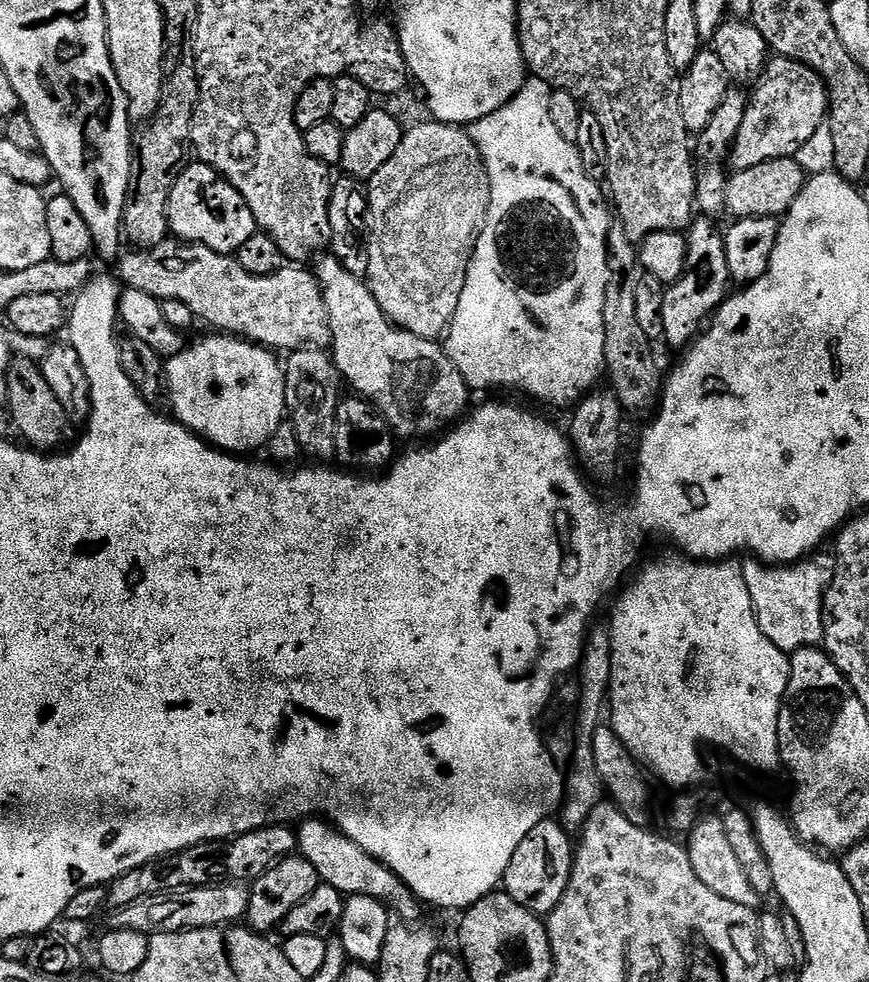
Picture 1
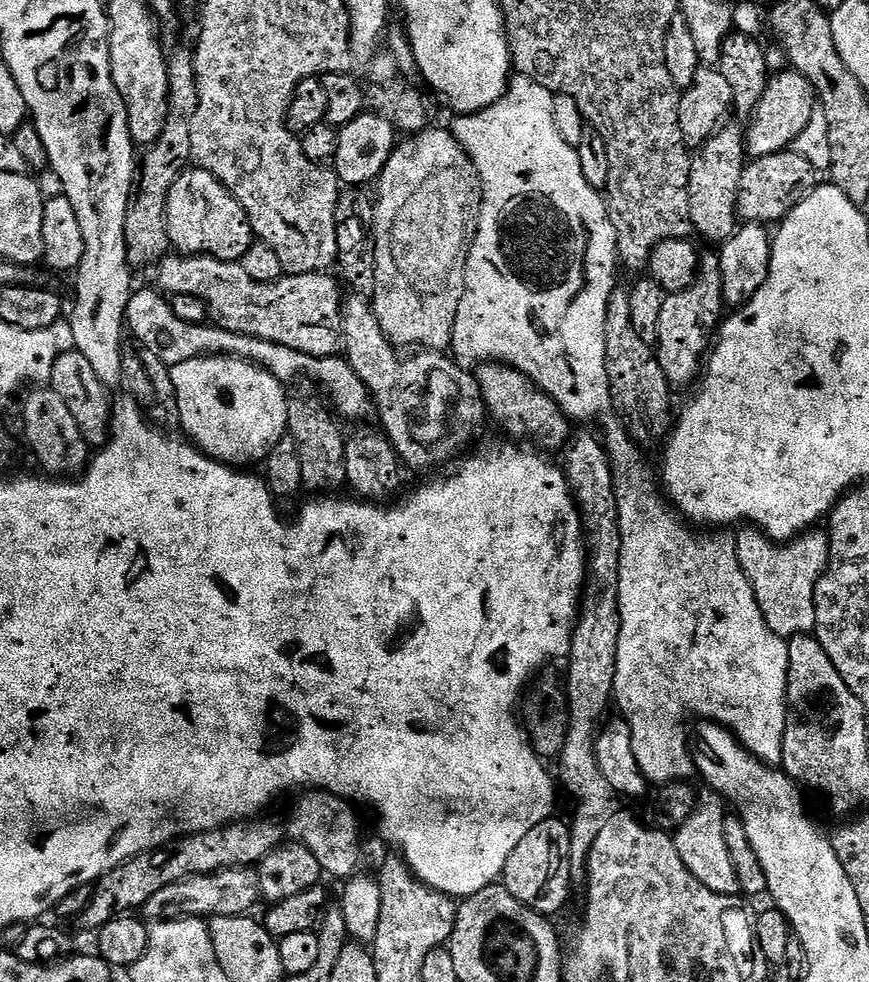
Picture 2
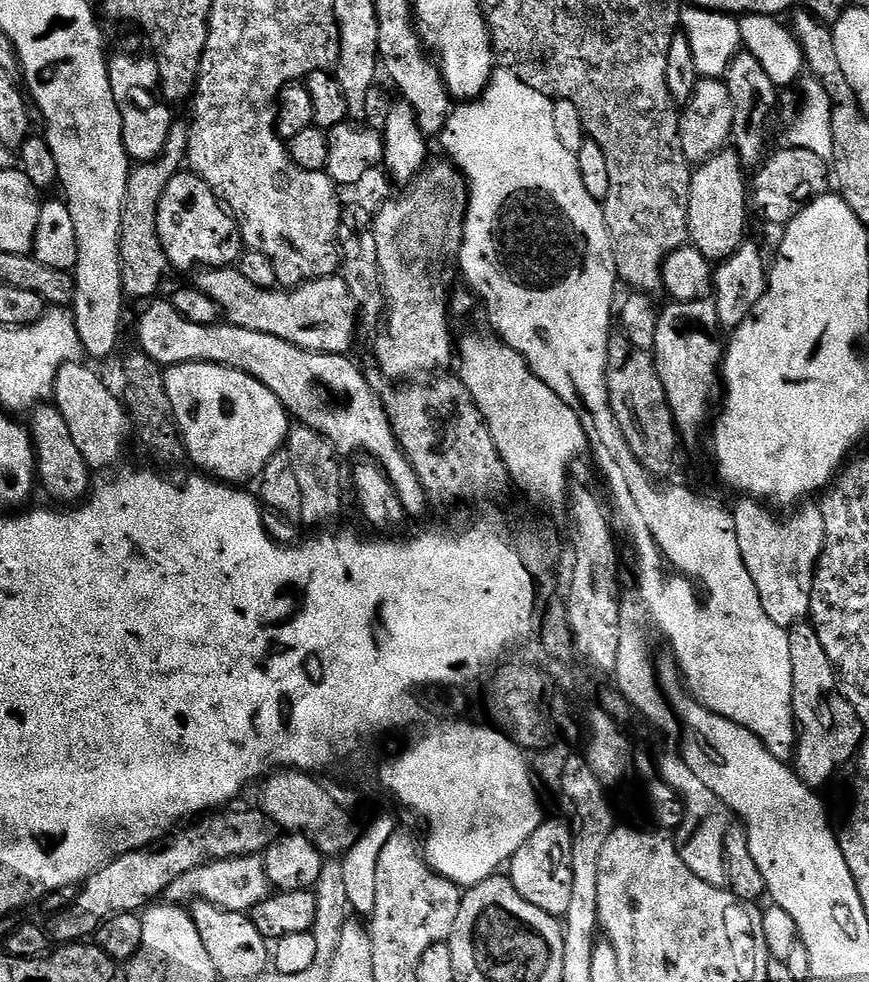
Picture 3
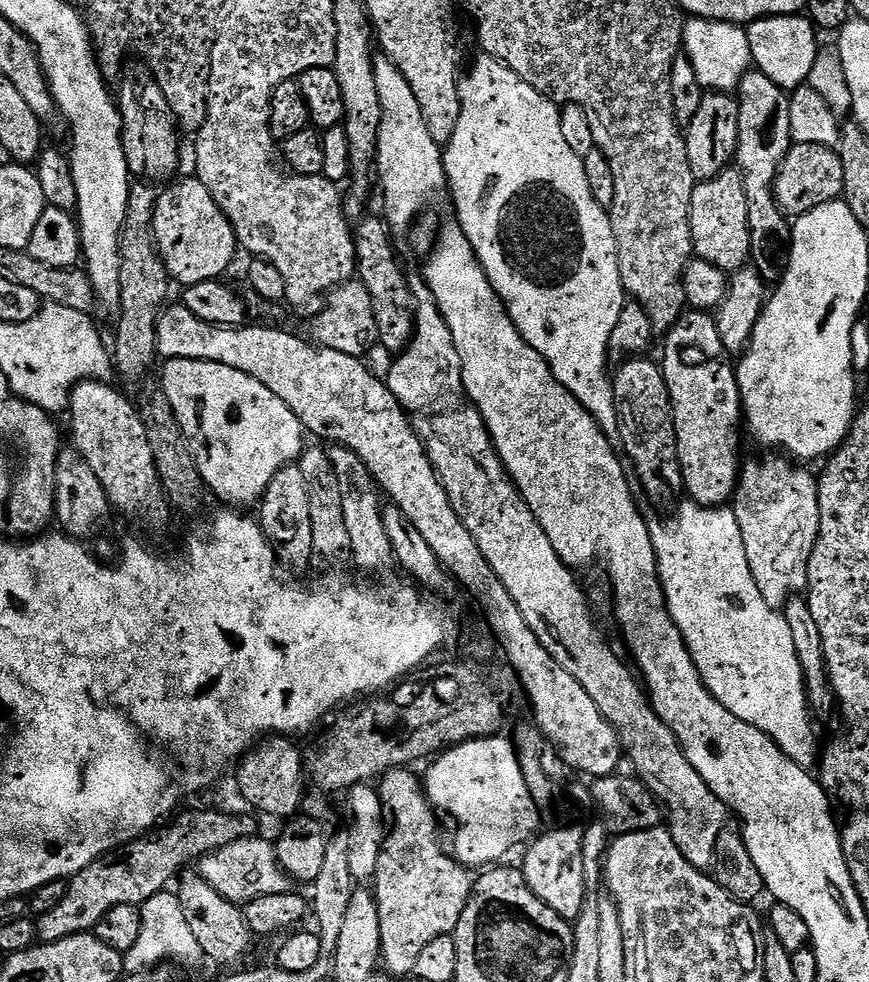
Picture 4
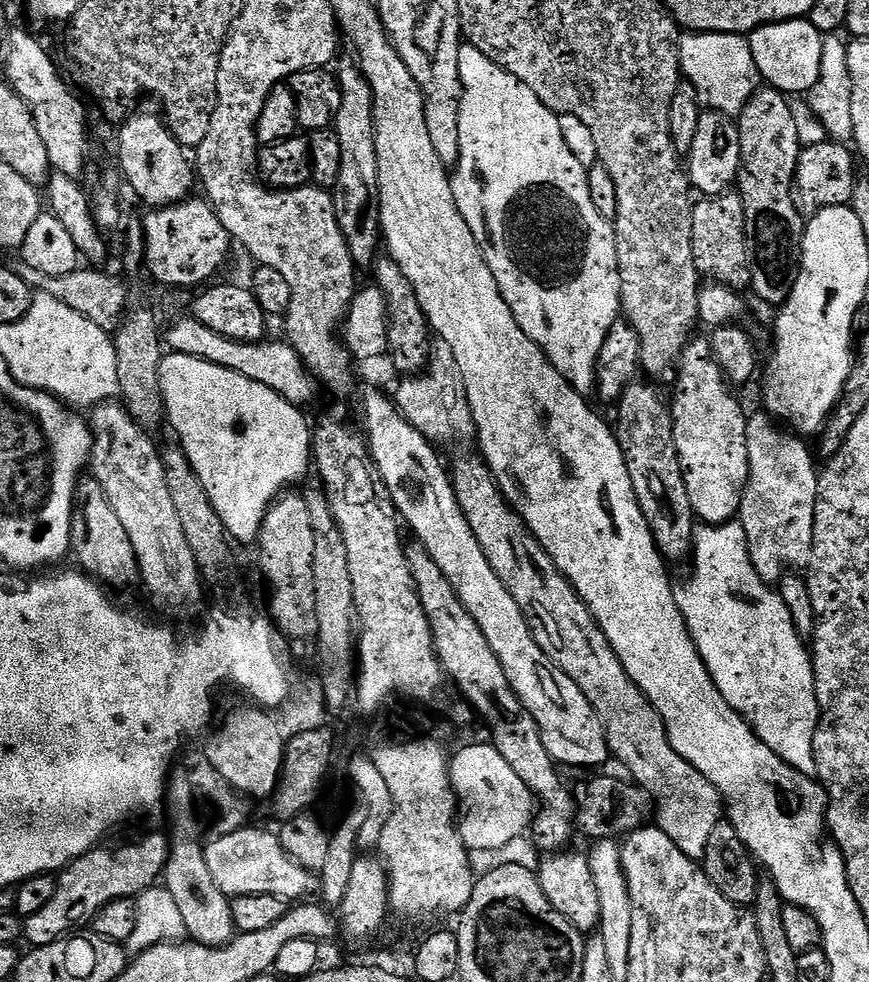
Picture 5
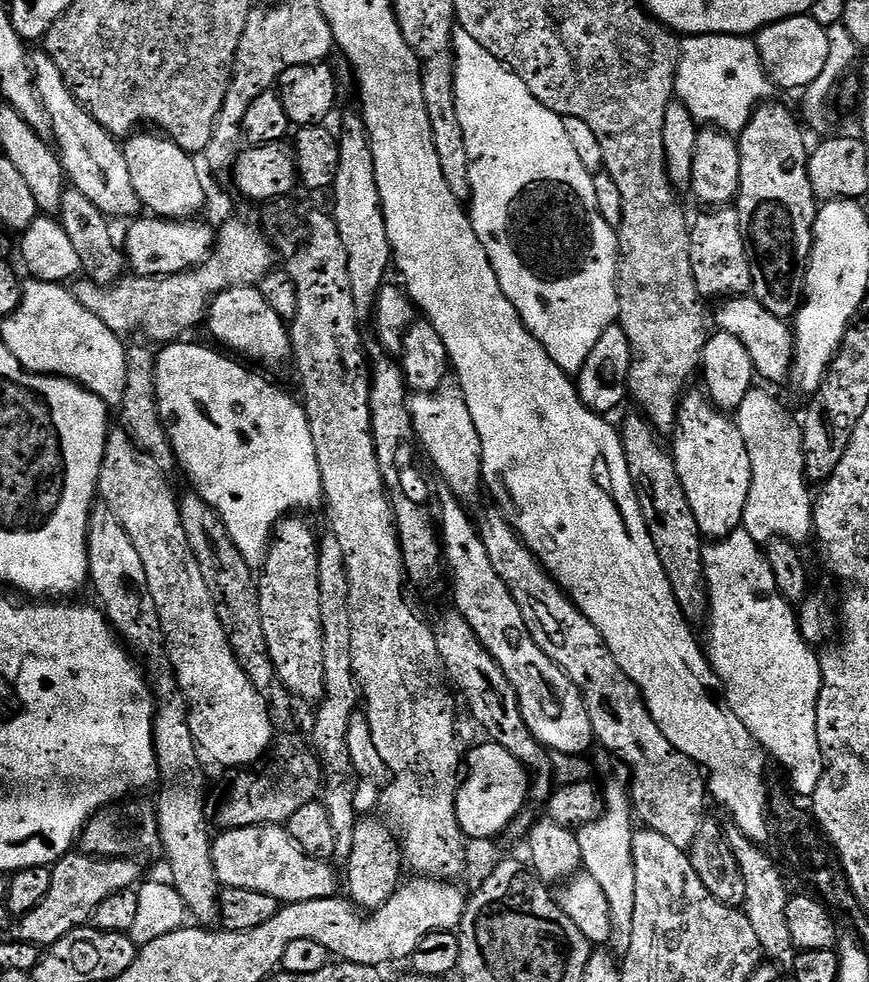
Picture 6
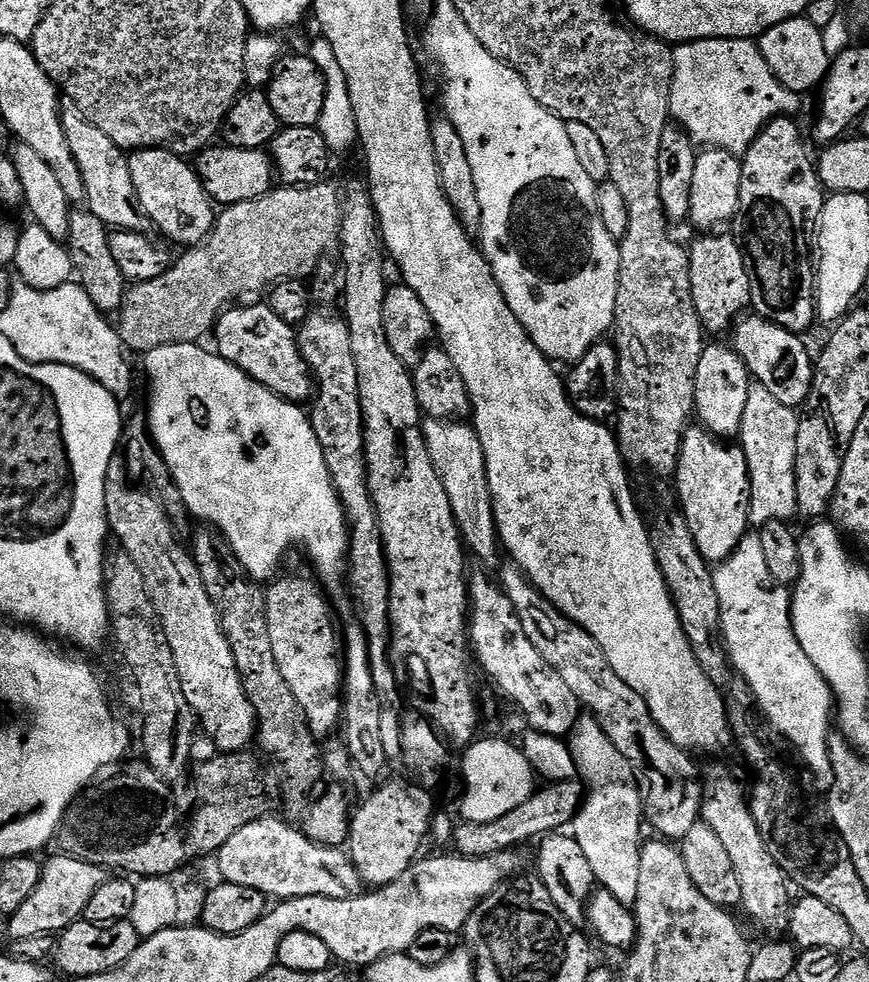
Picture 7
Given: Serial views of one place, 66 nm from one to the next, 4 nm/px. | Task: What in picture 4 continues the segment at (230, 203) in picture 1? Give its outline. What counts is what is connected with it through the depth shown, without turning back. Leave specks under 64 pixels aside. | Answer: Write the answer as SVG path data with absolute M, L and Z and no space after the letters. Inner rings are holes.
M189 178L189 180L182 181L181 184L176 183L169 183L165 187L169 188L157 195L154 222L152 223L156 248L160 251L162 262L168 271L168 279L175 283L177 280L184 288L194 286L198 282L220 280L223 272L231 266L236 252L238 253L238 241L230 226L228 216L222 214L218 202L214 202L214 198L210 198L210 190L206 190L206 186L202 186L200 180Z

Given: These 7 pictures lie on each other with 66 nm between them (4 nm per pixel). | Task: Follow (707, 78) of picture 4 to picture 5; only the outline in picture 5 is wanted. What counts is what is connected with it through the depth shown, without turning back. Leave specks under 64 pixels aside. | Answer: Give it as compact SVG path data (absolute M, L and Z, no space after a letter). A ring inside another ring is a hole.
M685 33L680 39L680 67L705 109L733 118L743 112L760 86L753 51L747 37L741 33Z

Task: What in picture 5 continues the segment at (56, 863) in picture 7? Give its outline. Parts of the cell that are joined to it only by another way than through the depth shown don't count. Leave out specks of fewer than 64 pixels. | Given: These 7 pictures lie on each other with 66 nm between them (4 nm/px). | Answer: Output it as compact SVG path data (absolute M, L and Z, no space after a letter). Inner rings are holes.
M152 832L141 844L124 844L121 848L97 846L80 856L56 876L54 898L23 921L22 936L34 948L41 948L55 940L91 925L94 914L115 900L130 900L141 896L147 888L157 887L168 861L170 840L167 835Z

